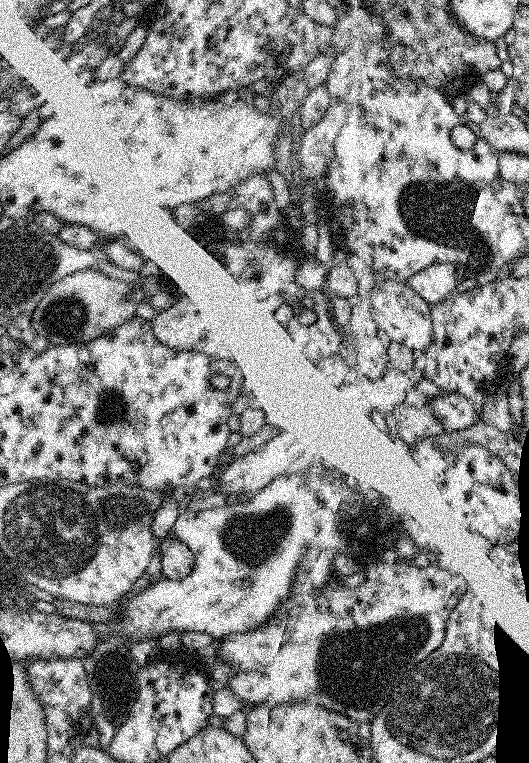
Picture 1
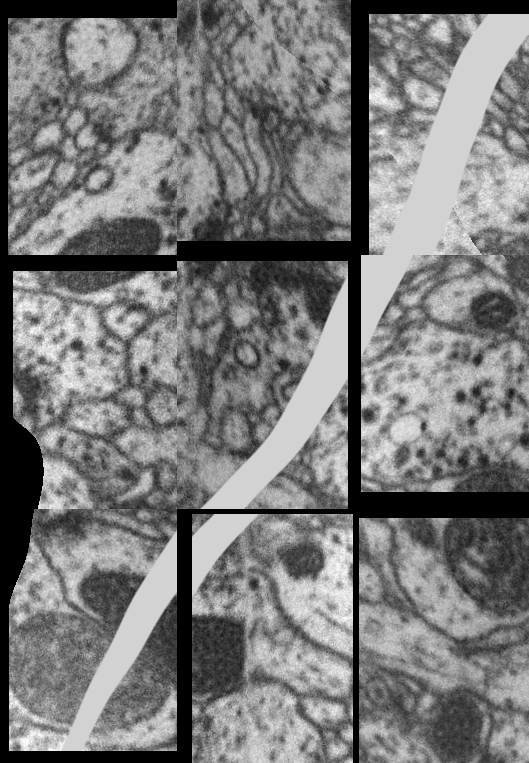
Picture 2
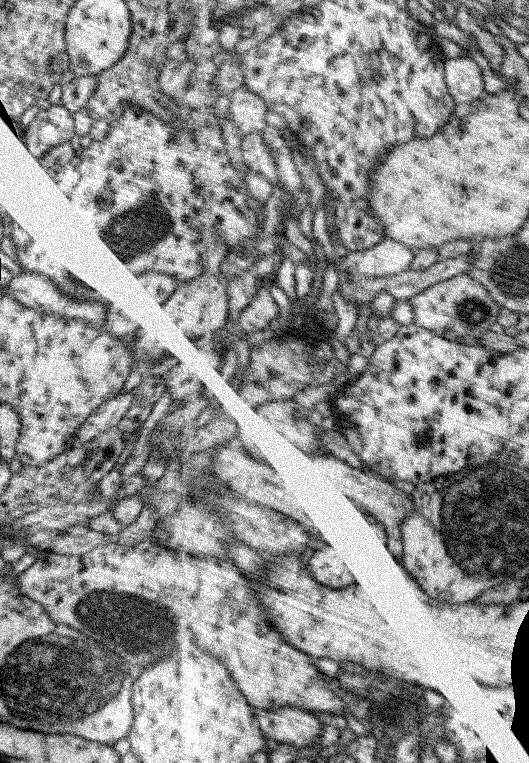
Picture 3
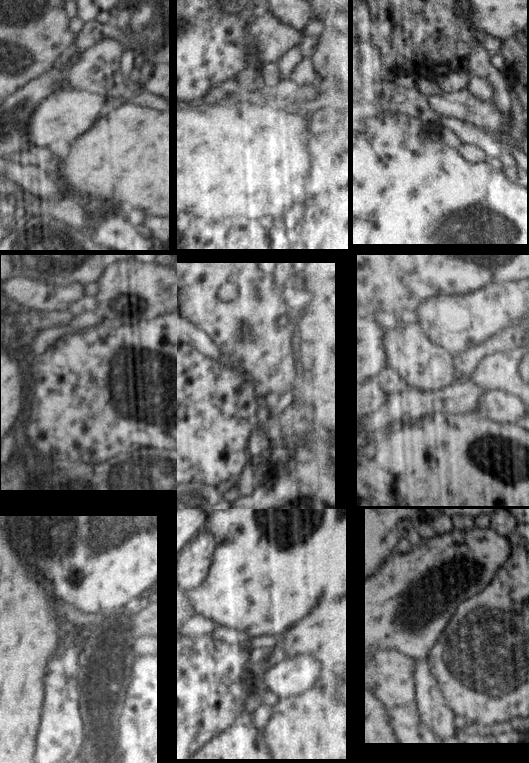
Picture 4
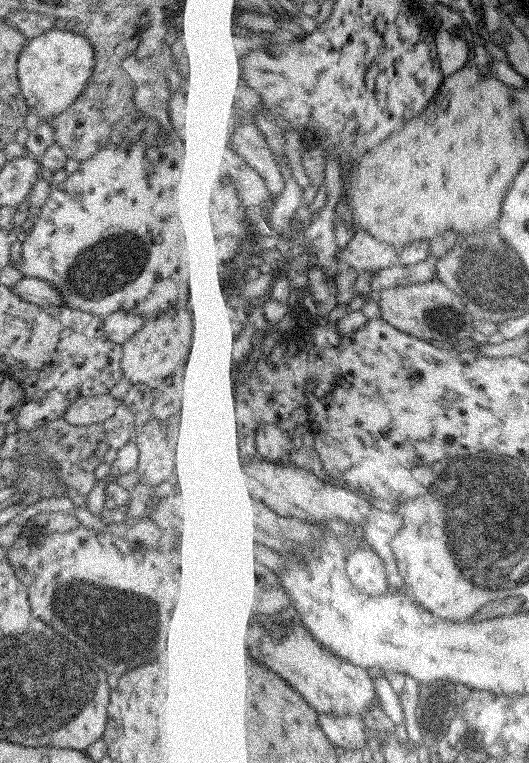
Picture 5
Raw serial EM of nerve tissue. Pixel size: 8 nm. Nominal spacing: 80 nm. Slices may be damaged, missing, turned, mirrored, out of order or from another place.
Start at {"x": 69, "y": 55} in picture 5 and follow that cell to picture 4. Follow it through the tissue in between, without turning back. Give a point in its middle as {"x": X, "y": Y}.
{"x": 502, "y": 3}

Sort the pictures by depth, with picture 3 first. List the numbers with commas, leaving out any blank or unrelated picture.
3, 5, 2, 1, 4

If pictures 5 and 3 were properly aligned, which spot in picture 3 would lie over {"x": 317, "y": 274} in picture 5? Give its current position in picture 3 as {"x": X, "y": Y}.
{"x": 334, "y": 285}

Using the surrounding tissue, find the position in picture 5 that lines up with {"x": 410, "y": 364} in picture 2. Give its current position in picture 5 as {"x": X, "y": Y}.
{"x": 362, "y": 356}

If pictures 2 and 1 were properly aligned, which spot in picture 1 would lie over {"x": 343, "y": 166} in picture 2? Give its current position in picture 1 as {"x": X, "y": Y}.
{"x": 182, "y": 143}

